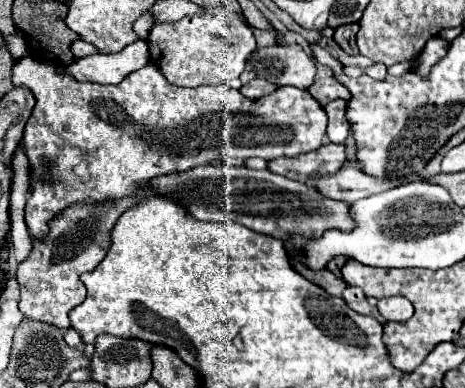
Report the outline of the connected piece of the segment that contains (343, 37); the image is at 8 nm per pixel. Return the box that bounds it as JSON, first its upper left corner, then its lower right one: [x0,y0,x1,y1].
[335,24,359,54]

